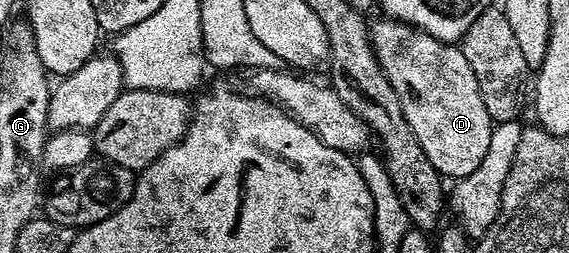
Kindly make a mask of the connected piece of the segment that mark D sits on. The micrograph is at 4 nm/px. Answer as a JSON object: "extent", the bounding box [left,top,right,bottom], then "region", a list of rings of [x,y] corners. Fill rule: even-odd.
{"extent":[369,19,494,178],"region":[[[374,19],[370,23],[369,41],[373,43],[373,53],[377,55],[383,74],[387,74],[395,94],[399,94],[403,114],[419,146],[423,146],[427,162],[435,166],[435,170],[442,178],[449,176],[468,178],[486,157],[494,127],[493,119],[487,114],[487,106],[483,106],[483,94],[479,94],[479,82],[475,82],[475,70],[471,70],[467,58],[463,58],[461,49],[456,43],[435,38],[421,28],[404,24],[401,20],[380,19],[377,21]]]}

